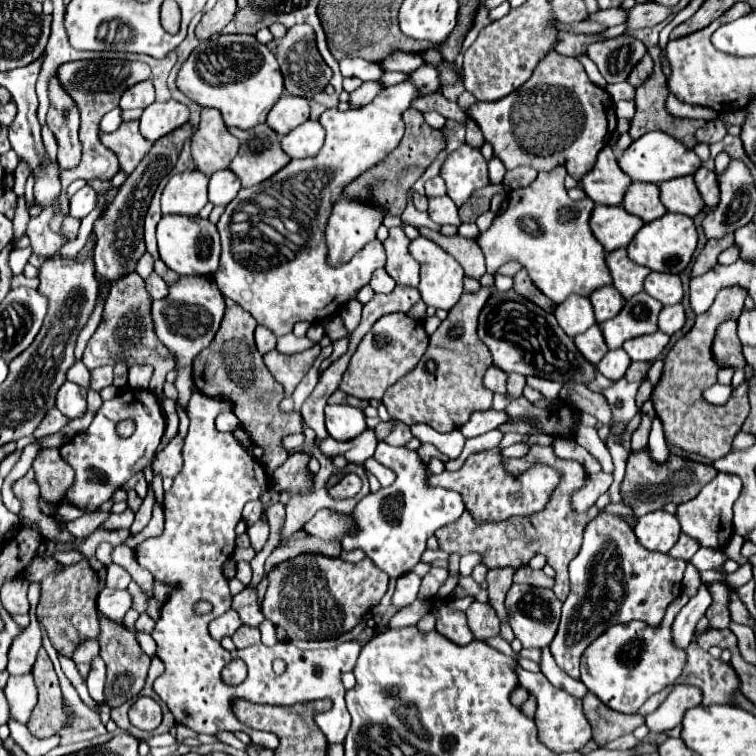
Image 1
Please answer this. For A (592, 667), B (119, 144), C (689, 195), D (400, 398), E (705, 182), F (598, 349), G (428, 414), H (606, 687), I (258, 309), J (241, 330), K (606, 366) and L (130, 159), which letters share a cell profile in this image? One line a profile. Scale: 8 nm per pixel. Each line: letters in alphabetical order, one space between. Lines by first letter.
A H
B L
C
D G
E
F
I
J
K

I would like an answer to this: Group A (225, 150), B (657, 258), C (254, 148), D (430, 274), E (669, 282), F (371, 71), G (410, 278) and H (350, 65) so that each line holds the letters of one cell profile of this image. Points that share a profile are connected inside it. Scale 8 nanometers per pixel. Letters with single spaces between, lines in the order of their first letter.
A
B
C
D
E
F H
G

